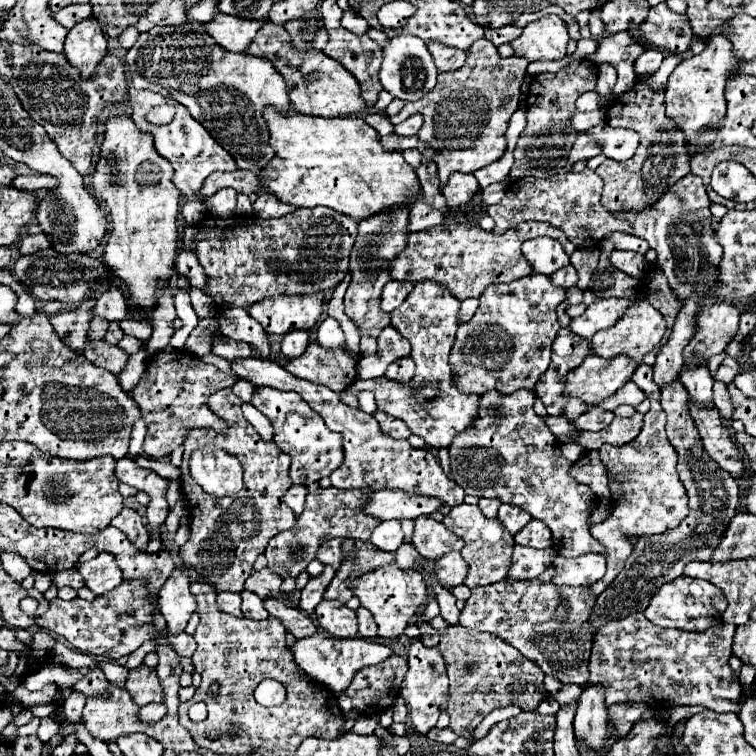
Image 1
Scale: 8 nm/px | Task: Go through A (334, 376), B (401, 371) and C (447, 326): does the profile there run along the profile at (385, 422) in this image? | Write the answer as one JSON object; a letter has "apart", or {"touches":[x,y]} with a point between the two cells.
{"A":"apart","B":"apart","C":{"touches":[396,418]}}

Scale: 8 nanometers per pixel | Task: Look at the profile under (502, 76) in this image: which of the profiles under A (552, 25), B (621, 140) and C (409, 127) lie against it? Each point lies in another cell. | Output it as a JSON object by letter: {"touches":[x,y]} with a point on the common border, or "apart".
{"A":{"touches":[522,57]},"B":"apart","C":{"touches":[410,116]}}

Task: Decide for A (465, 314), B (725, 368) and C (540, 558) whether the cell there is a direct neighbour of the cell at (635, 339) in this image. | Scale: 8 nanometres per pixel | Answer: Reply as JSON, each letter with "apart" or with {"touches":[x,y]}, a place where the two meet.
{"A":"apart","B":"apart","C":"apart"}

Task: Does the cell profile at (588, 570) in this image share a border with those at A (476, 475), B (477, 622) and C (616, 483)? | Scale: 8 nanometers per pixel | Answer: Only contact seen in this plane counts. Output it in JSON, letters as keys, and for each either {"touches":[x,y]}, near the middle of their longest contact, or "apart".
{"A":{"touches":[579,554]},"B":{"touches":[566,585]},"C":{"touches":[604,573]}}

